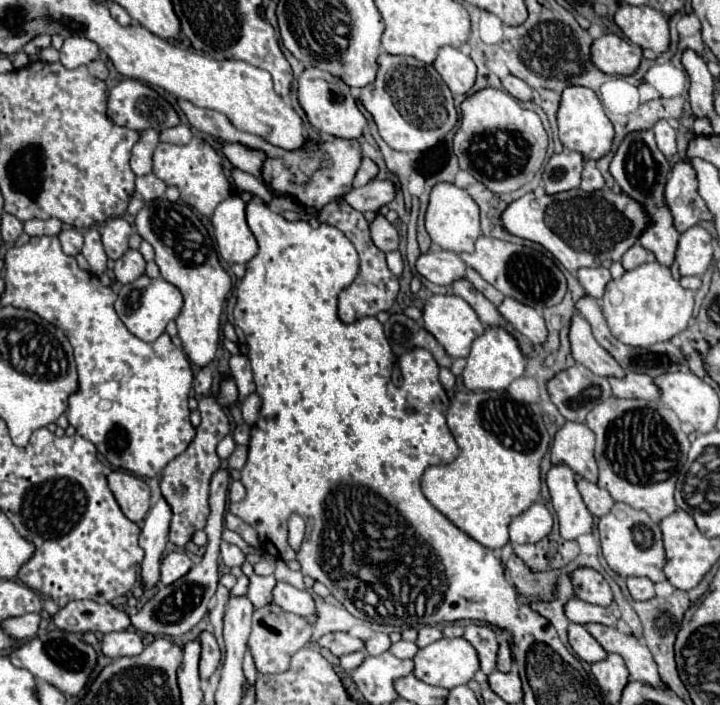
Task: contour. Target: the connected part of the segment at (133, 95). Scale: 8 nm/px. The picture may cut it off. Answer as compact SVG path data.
M122 79L108 95L108 119L114 123L114 125L120 125L120 127L128 127L128 129L134 129L134 131L146 131L146 129L156 129L158 133L170 129L170 127L176 127L180 123L178 119L178 113L174 111L174 107L164 99L160 97L152 87L136 81L136 79Z

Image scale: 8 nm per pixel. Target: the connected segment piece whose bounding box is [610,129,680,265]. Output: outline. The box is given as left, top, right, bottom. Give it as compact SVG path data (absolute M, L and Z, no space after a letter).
M650 129L628 133L622 139L618 151L614 153L614 157L610 161L610 173L612 173L614 181L620 185L622 193L628 195L630 199L638 201L640 207L644 209L644 213L648 215L648 227L638 237L638 243L642 247L650 249L656 255L658 263L670 265L674 261L674 251L676 251L676 243L678 243L680 233L674 227L670 207L666 205L666 199L664 199L664 187L666 187L666 181L670 175L670 163L664 157L664 153L656 147L654 133Z

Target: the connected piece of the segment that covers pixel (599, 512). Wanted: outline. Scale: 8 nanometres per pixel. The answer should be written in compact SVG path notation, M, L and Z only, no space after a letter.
M586 479L578 481L578 491L580 491L588 511L592 515L596 515L596 517L606 515L612 509L612 505L614 505L614 499L610 497L610 493L606 489L602 489L596 483L590 483Z

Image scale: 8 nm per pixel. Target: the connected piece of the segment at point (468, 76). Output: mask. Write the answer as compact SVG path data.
M448 45L442 47L432 65L442 75L444 83L448 85L448 89L452 93L466 95L470 91L470 87L474 85L476 65L468 55L464 55L456 47L448 47Z

